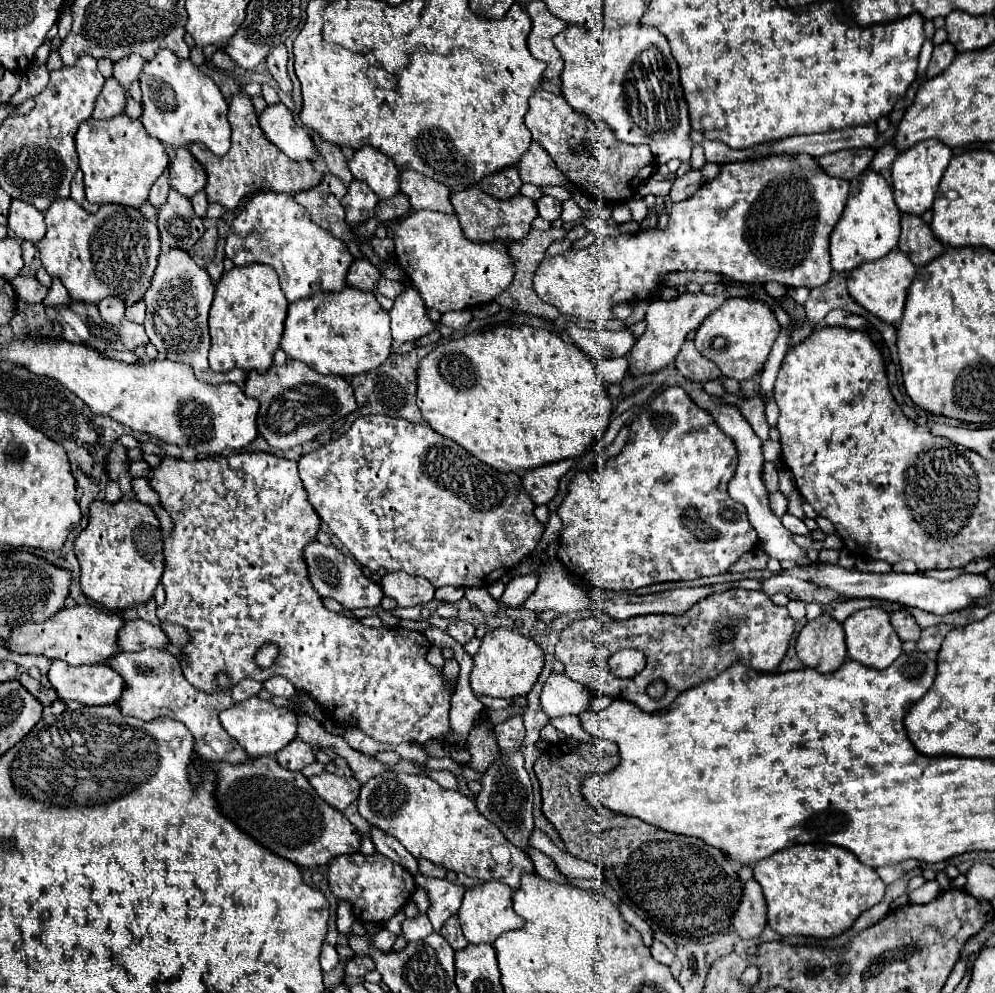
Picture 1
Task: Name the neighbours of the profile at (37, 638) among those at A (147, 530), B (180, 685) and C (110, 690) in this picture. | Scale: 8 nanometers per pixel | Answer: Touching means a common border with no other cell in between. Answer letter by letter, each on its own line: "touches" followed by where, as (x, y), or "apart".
A: touches (107, 609)
B: touches (111, 657)
C: touches (77, 665)

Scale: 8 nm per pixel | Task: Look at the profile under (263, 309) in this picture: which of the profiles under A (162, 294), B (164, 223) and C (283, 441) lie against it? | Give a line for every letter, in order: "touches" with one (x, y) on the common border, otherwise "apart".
A: touches (210, 335)
B: apart
C: touches (260, 372)

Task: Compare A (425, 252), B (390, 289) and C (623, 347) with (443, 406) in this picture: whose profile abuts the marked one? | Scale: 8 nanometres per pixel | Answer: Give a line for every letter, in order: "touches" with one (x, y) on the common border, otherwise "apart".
A: apart
B: apart
C: touches (581, 349)

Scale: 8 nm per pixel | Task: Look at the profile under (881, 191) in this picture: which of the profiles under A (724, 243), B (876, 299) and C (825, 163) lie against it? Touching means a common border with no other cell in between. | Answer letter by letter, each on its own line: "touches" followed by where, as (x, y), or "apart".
A: touches (834, 227)
B: touches (872, 260)
C: touches (858, 175)

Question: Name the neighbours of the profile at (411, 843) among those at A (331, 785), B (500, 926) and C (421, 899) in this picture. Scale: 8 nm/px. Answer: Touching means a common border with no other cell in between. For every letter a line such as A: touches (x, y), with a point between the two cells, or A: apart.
A: touches (358, 793)
B: touches (499, 880)
C: apart

